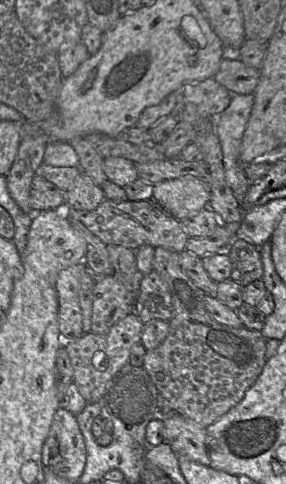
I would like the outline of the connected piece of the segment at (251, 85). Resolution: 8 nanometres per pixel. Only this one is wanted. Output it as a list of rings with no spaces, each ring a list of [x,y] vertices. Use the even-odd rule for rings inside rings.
[[[240,59],[222,60],[213,77],[231,94],[253,94],[260,78],[260,70],[245,65]]]

